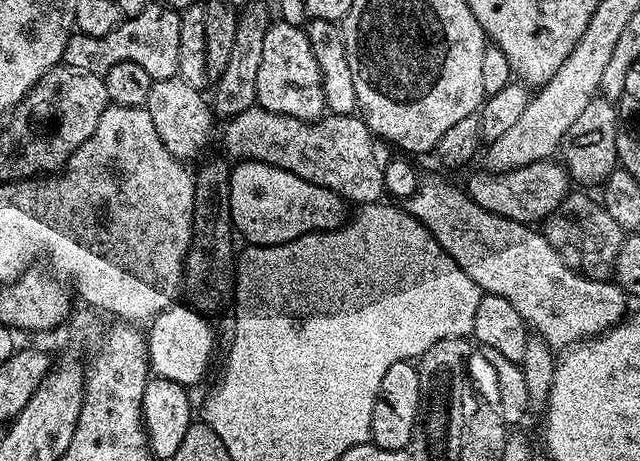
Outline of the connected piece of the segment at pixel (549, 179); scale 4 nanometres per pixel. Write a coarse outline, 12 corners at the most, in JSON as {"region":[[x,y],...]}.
{"region":[[556,160],[477,173],[480,209],[541,223],[571,192]]}

